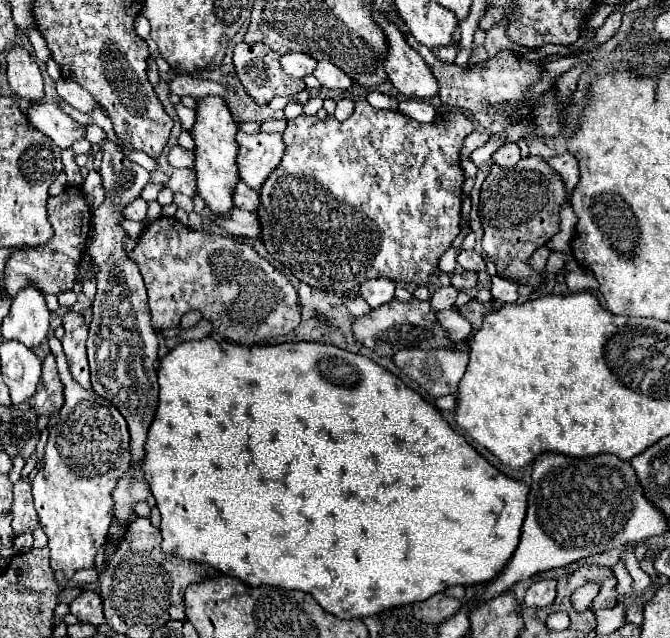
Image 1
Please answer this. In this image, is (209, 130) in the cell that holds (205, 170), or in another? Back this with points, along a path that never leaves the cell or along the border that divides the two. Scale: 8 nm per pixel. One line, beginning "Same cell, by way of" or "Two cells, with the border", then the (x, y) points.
Same cell, by way of (200, 150)

